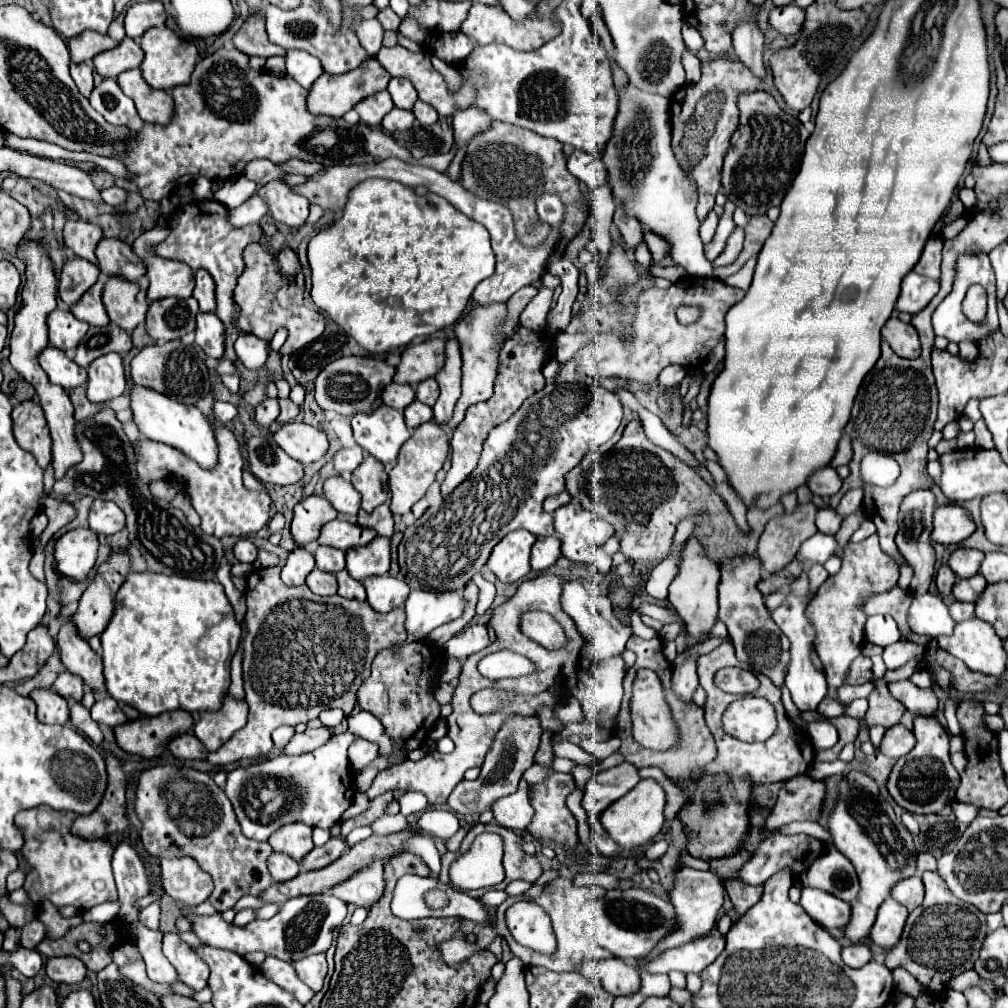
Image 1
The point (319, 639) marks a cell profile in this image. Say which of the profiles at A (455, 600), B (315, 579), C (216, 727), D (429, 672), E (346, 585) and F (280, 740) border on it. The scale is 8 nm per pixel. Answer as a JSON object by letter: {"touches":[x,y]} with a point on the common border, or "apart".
{"A":{"touches":[404,620]},"B":{"touches":[318,594]},"C":{"touches":[236,730]},"D":{"touches":[370,668]},"E":{"touches":[350,598]},"F":{"touches":[276,728]}}

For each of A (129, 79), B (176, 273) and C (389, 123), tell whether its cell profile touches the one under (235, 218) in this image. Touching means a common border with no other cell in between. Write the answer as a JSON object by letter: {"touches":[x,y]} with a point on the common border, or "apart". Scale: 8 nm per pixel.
{"A":"apart","B":"apart","C":"apart"}

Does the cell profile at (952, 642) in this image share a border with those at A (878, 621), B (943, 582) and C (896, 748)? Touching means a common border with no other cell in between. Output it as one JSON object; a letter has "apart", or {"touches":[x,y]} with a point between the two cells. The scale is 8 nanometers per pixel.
{"A":"apart","B":"apart","C":"apart"}

